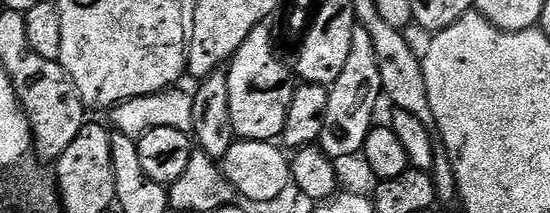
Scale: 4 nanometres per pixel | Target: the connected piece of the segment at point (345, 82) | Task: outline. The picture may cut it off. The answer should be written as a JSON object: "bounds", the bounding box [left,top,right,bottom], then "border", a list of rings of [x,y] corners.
{"bounds":[318,25,384,160],"border":[[[356,25],[353,28],[353,40],[349,43],[349,57],[341,76],[328,89],[329,108],[325,108],[325,120],[321,128],[318,147],[332,160],[351,158],[360,153],[376,121],[375,105],[384,97],[381,84],[381,68],[377,64],[377,51],[373,48],[373,39],[365,28]]]}

